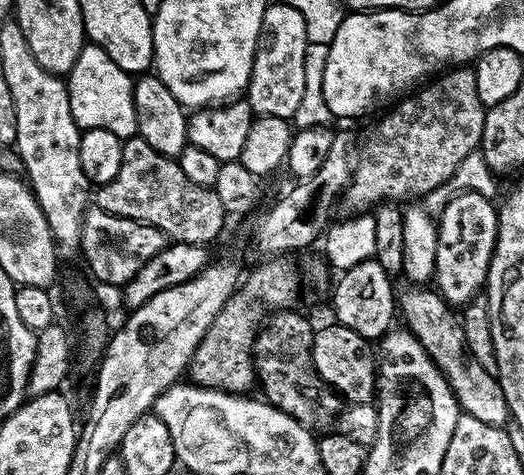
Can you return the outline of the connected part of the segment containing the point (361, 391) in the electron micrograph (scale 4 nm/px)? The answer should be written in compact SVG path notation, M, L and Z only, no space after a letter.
M330 322L327 328L319 327L314 333L312 362L323 382L334 389L343 401L369 404L375 399L378 387L376 352L371 341L356 334L356 330L348 330L348 326L337 322Z

